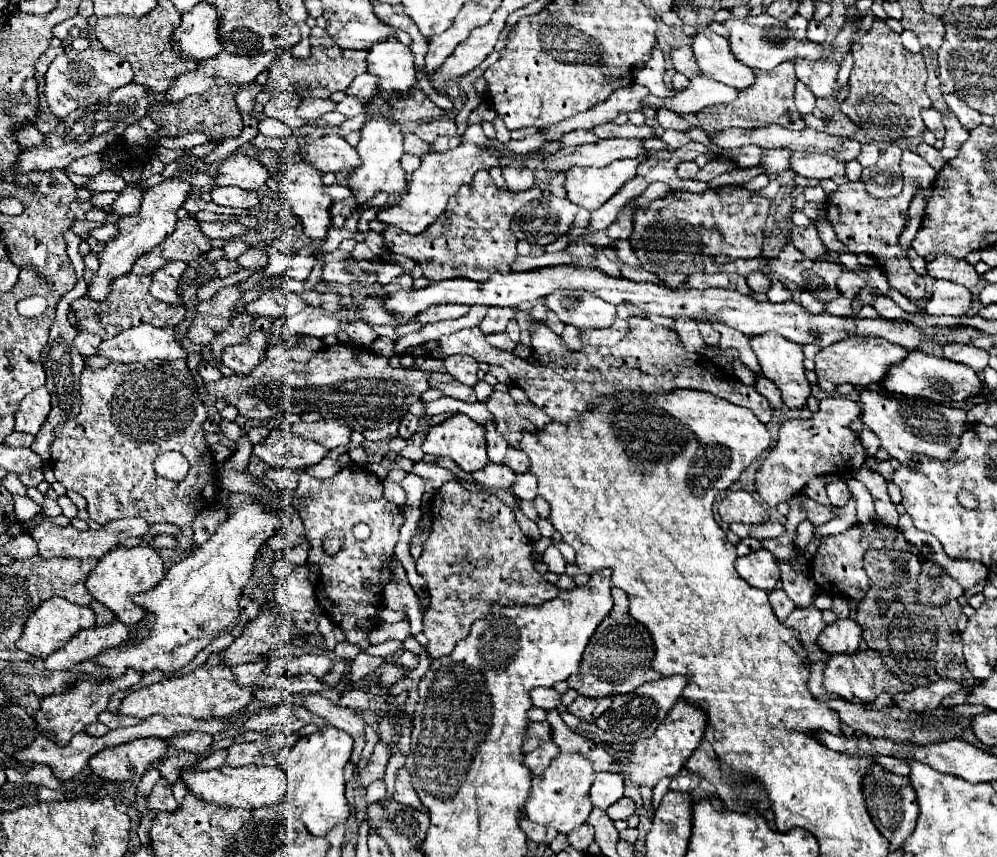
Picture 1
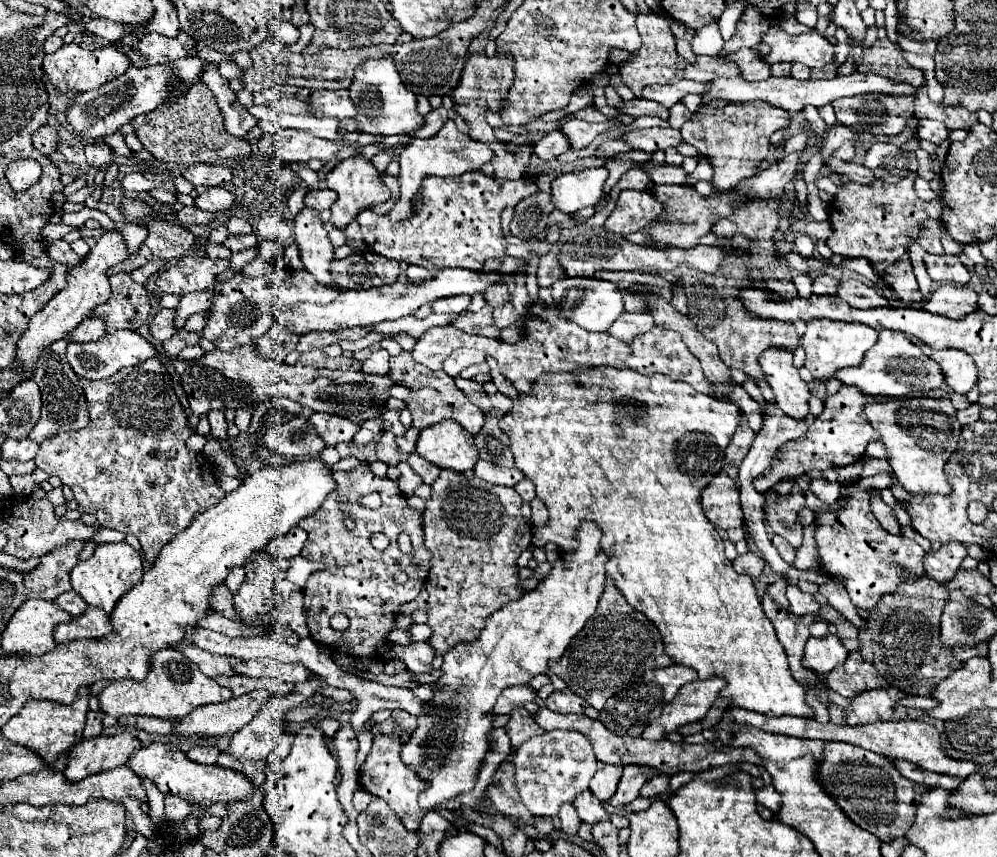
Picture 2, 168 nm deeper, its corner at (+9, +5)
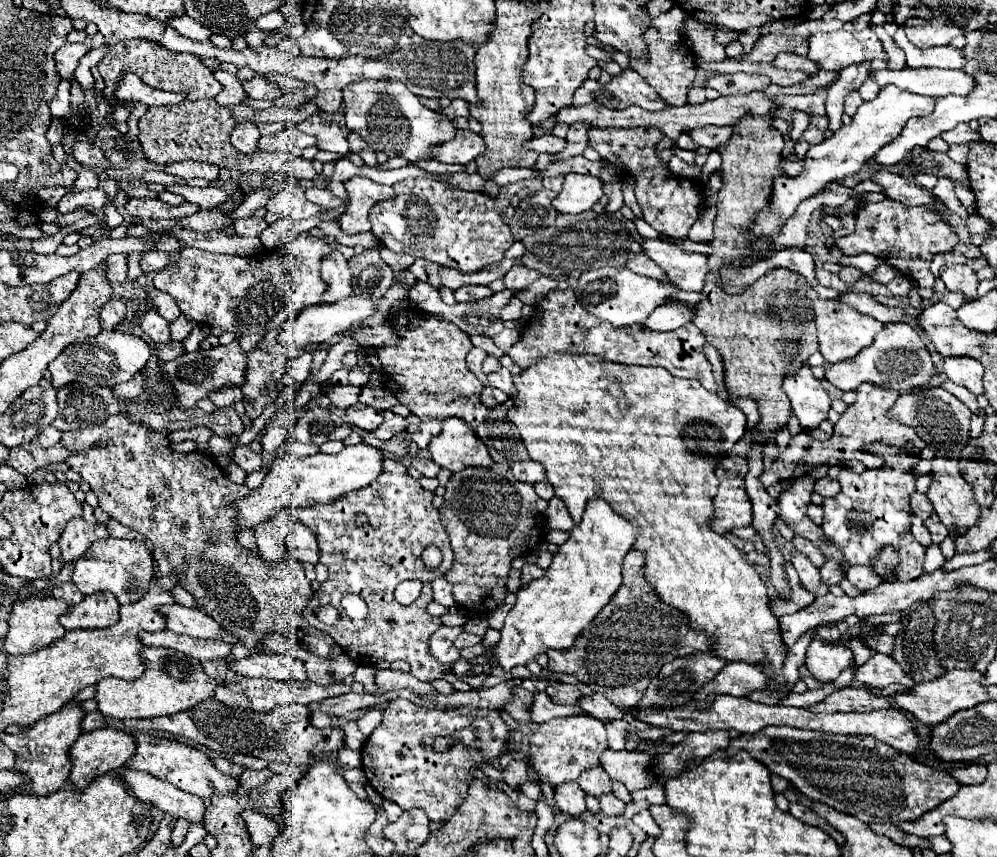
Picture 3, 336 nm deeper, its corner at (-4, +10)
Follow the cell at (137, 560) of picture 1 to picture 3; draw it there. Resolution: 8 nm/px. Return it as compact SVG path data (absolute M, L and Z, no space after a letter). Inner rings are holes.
M109 536L107 540L95 542L91 550L87 550L85 556L75 562L71 582L83 594L109 590L115 594L119 604L131 604L131 602L137 602L149 590L151 578L153 578L153 558L147 546L139 540L123 540L123 538Z

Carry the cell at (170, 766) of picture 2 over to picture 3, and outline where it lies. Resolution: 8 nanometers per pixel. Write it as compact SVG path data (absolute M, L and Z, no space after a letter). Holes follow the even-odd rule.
M145 732L135 734L135 738L137 738L137 752L125 766L133 768L133 770L147 772L147 774L151 774L159 780L171 782L173 786L181 788L183 792L189 792L189 794L195 794L195 796L201 796L201 798L209 798L209 796L215 796L215 794L237 792L239 780L219 772L205 752L201 752L197 748L191 748L187 744L181 744L177 740L149 736Z

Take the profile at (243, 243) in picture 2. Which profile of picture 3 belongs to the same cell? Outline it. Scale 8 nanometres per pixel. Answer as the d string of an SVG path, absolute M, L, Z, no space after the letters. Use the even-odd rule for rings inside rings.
M249 216L249 218L239 218L233 222L235 230L239 236L261 236L261 232L269 226L265 220L259 220L255 216Z

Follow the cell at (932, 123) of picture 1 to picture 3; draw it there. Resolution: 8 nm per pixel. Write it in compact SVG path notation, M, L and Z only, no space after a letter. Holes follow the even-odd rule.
M959 124L957 128L953 128L951 132L943 132L941 138L947 144L969 144L973 140L981 140L981 136L969 128L969 124Z

